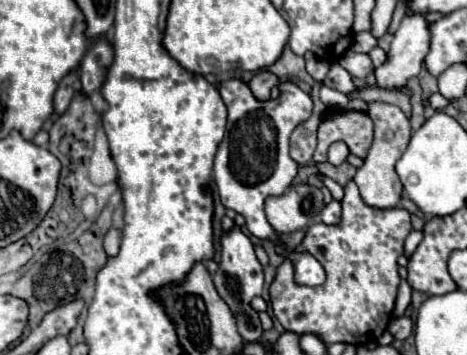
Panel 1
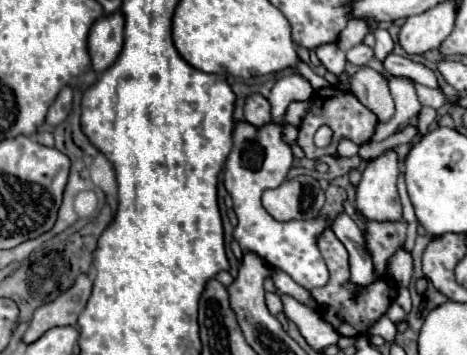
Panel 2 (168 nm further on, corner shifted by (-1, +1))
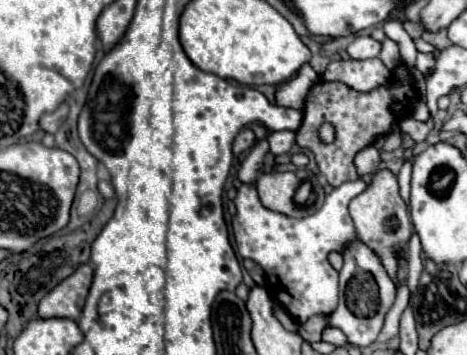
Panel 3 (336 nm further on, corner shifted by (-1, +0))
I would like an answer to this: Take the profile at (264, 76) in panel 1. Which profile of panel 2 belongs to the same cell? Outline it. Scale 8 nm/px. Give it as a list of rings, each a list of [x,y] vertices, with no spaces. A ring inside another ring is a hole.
[[[252,94],[244,106],[244,120],[256,128],[262,128],[270,122],[270,102],[260,94]]]

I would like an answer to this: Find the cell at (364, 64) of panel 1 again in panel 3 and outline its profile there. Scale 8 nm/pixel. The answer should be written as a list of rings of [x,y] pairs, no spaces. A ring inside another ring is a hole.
[[[360,35],[348,45],[346,51],[348,51],[350,59],[372,59],[372,57],[378,57],[380,43],[368,35]]]

